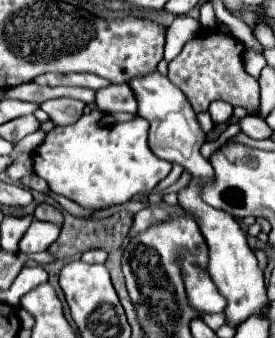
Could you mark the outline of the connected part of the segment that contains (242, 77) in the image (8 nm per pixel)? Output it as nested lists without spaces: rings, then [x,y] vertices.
[[[211,32],[187,42],[177,58],[169,62],[169,80],[183,90],[195,112],[207,108],[213,100],[225,100],[231,106],[243,106],[253,112],[259,106],[259,82],[243,68],[243,44],[231,36]]]

